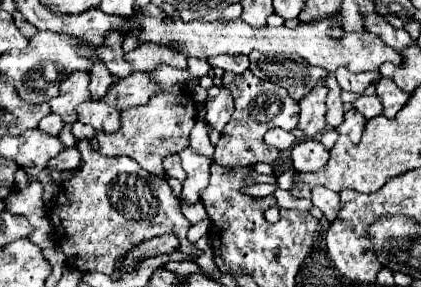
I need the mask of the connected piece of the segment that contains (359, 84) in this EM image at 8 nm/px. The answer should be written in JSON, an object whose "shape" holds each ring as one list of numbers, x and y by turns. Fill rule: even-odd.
{"shape":[[341,66,337,72,335,72,335,78,339,82,339,86,343,90,349,90,349,92,357,92,361,94,369,84,373,84,377,78,381,78,381,74,375,70,375,72,351,72,349,68]]}

